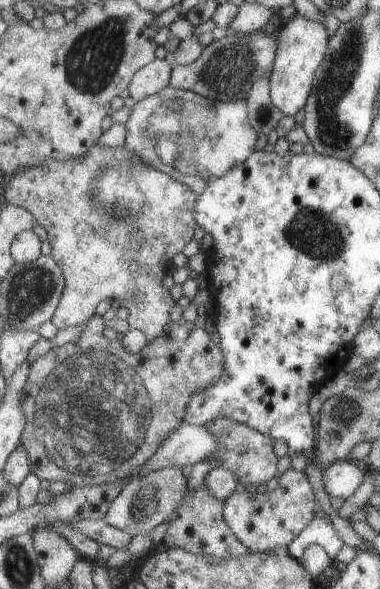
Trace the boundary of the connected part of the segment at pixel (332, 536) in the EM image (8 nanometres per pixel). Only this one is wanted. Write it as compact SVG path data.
M315 517L312 523L289 545L286 551L301 560L305 556L309 545L315 543L322 544L337 564L336 556L339 556L339 552L343 550L346 542L329 517Z

